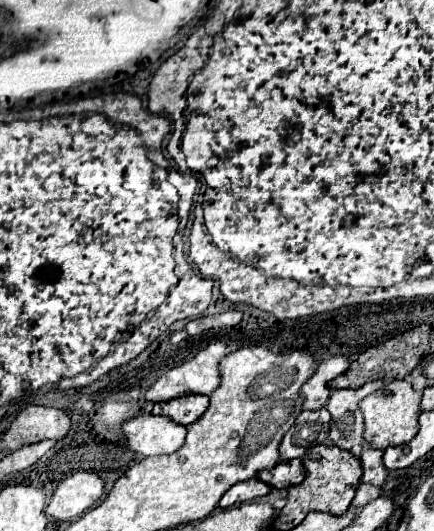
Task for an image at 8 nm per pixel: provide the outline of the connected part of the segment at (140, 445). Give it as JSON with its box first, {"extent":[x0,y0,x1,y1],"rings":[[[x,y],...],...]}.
{"extent":[123,416,187,456],"rings":[[[137,416],[123,424],[129,448],[141,456],[173,454],[185,442],[187,428],[165,416]]]}

